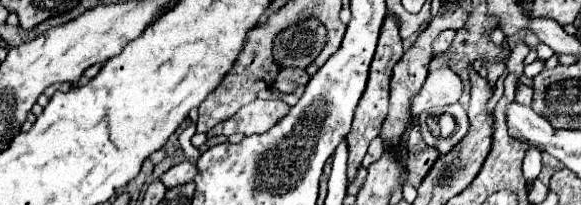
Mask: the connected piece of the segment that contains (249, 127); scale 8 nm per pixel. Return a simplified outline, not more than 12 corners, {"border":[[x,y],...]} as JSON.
{"border":[[255,99],[207,135],[261,135],[289,113],[283,101]]}

